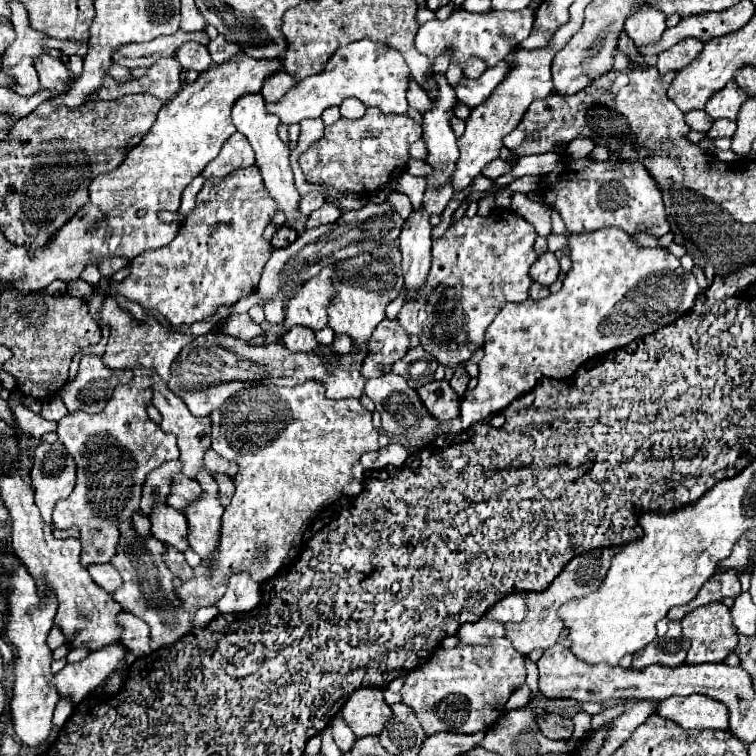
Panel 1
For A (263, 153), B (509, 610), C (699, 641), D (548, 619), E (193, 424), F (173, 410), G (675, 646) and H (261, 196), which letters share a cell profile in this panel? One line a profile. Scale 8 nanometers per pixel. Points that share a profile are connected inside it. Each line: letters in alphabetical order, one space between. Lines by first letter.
A
B
C
D
E F
G
H

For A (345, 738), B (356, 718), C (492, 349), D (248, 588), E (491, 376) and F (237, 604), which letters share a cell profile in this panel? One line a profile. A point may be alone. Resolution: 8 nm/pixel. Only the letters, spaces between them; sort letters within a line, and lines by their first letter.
A
B
C E
D F

